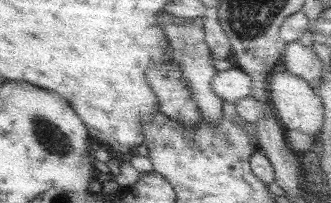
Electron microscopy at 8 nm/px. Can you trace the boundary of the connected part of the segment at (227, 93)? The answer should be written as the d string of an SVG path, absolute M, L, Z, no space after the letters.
M237 68L216 71L210 82L212 91L225 102L233 104L250 96L250 78Z

